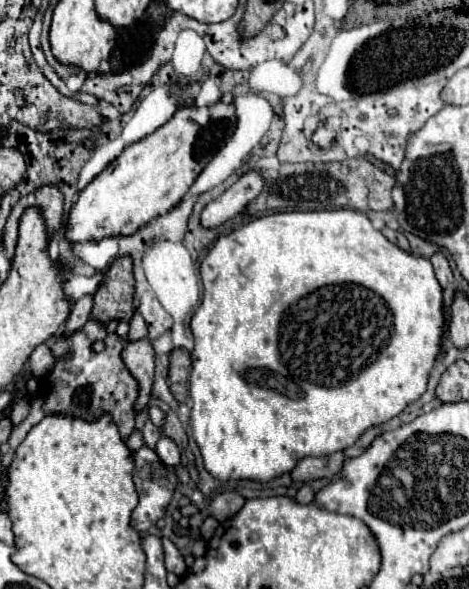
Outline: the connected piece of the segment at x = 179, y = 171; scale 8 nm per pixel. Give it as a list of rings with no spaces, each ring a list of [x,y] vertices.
[[[219,99],[209,107],[181,105],[157,131],[131,143],[79,195],[67,219],[67,239],[99,241],[109,235],[131,235],[157,215],[165,215],[191,189],[203,167],[221,151],[237,127],[235,103]]]

